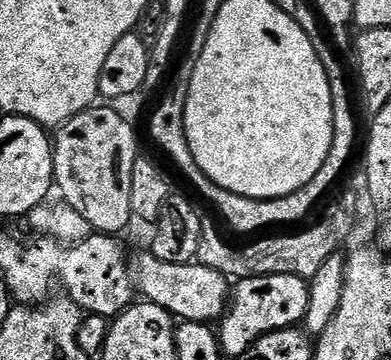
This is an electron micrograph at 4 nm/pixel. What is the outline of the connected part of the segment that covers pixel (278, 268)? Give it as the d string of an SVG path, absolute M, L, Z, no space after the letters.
M351 211L336 212L333 216L318 221L313 228L308 228L305 232L292 230L289 231L292 232L289 236L268 236L272 234L264 234L248 242L253 242L253 244L248 244L245 248L235 248L234 245L227 244L220 237L219 230L211 222L208 222L205 223L202 236L198 242L196 260L202 266L210 266L210 270L218 270L222 275L235 278L237 281L255 276L273 276L274 274L294 274L304 280L311 281L312 276L318 274L320 267L325 264L326 258L330 258L335 252L341 251L342 245L345 243L345 236L353 220Z

